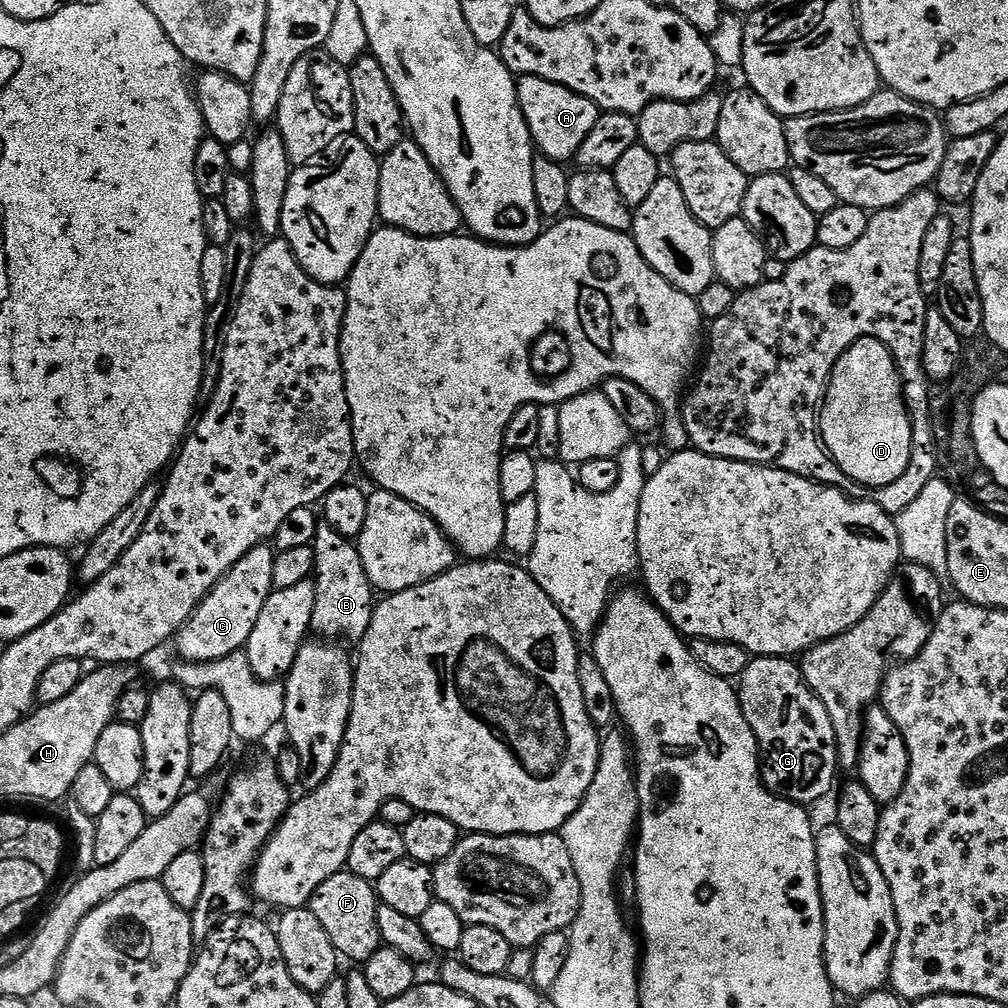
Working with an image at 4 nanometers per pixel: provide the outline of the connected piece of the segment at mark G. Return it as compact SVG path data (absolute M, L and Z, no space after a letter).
M778 656L749 659L746 670L738 678L738 695L742 714L746 722L750 722L760 747L760 779L769 792L805 806L822 799L831 790L838 773L836 735L826 706L822 706L820 699L808 688L799 667L791 659Z

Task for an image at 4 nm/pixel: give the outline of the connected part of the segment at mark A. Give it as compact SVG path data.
M519 77L516 81L516 93L520 109L526 118L526 126L532 135L533 145L538 149L539 155L548 156L557 162L568 162L575 157L582 142L586 142L586 134L594 130L602 114L601 109L594 102L590 102L590 98L546 78Z

